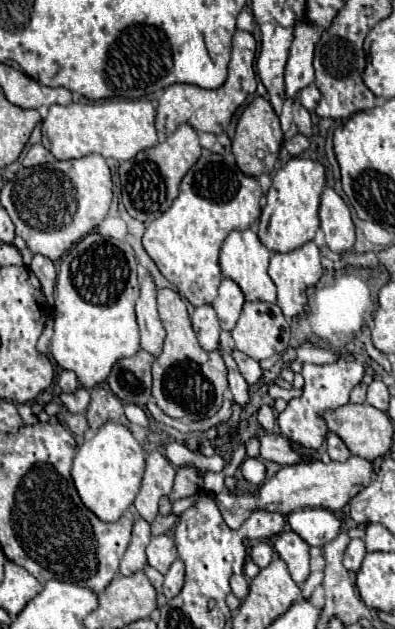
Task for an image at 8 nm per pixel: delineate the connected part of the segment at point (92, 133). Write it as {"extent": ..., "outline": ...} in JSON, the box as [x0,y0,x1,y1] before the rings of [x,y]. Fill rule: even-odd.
{"extent":[43,98,157,160],"outline":[[[109,98],[94,101],[92,104],[67,104],[67,106],[51,106],[47,118],[43,120],[43,146],[53,152],[57,160],[73,160],[83,158],[93,152],[115,158],[129,160],[135,158],[137,152],[151,148],[157,144],[155,130],[155,108],[149,100],[141,98]]]}

